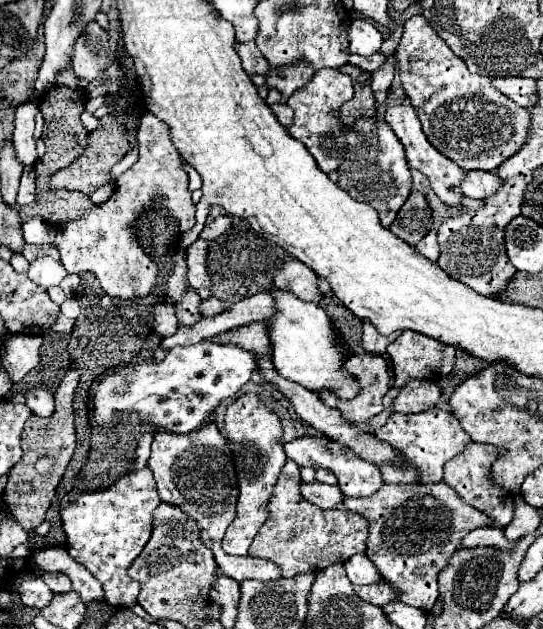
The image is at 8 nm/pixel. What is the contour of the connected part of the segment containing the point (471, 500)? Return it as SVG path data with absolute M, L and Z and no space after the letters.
M470 442L458 456L450 458L444 464L444 482L448 486L452 486L466 500L466 504L472 504L474 508L478 508L482 512L488 512L488 516L492 516L492 520L496 520L498 528L506 528L512 522L514 494L506 492L504 488L500 488L498 484L492 482L490 468L492 468L494 460L496 460L496 446Z

